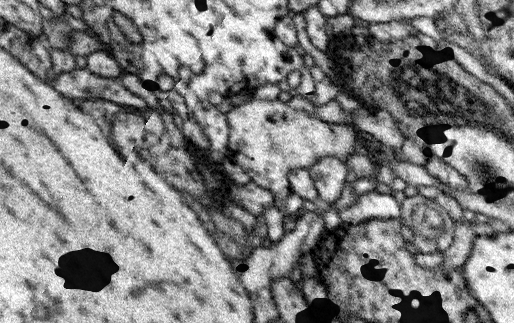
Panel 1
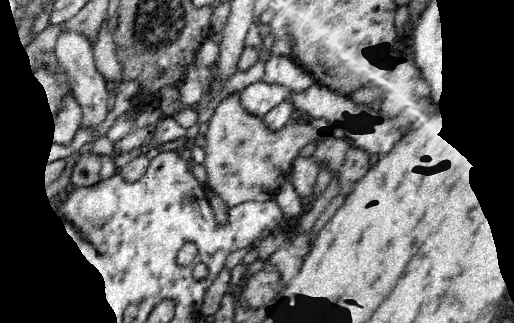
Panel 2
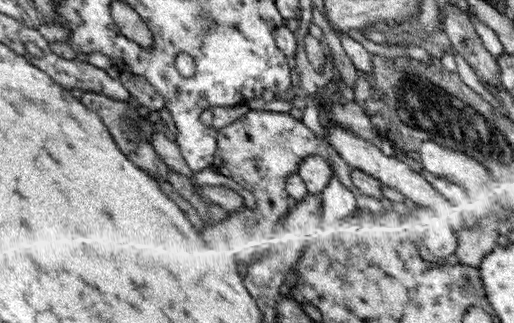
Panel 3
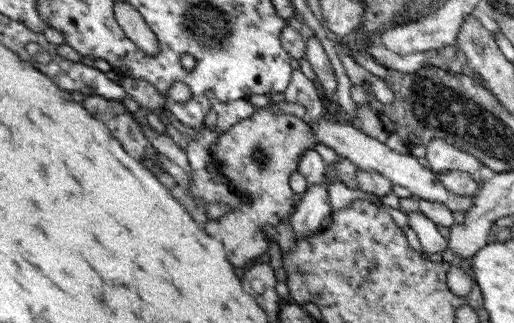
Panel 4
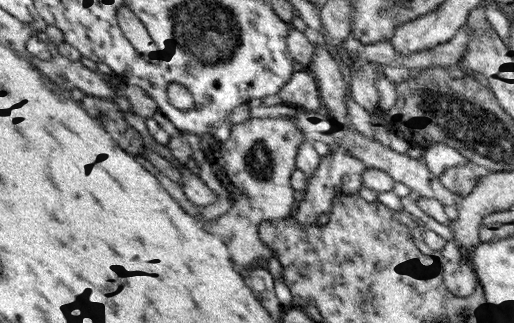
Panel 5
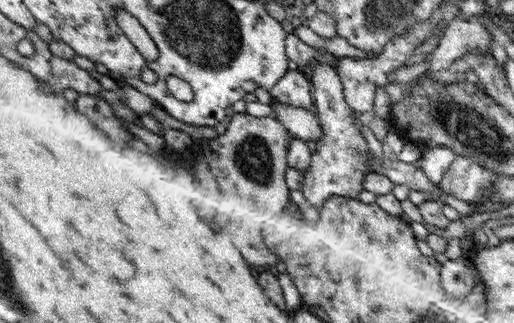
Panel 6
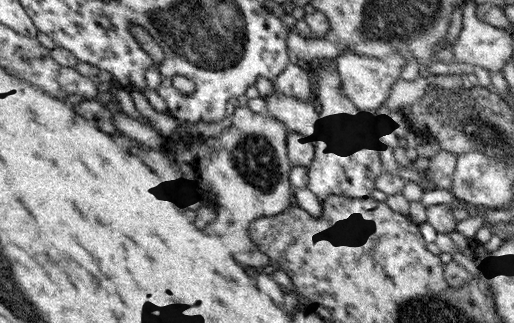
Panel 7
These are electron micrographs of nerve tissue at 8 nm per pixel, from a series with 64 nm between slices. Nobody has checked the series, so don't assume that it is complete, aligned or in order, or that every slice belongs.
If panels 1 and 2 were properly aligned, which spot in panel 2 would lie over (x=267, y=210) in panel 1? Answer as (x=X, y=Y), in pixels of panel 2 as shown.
(x=313, y=145)

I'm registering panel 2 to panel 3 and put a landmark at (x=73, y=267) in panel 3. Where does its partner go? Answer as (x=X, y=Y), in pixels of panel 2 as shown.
(x=411, y=322)

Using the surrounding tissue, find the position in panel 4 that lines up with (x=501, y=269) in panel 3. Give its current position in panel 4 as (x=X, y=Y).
(x=491, y=267)

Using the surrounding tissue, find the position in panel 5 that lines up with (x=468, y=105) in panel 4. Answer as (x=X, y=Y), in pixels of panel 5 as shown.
(x=469, y=104)

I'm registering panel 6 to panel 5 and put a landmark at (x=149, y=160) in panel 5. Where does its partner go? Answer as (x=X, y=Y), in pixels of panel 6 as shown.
(x=145, y=154)

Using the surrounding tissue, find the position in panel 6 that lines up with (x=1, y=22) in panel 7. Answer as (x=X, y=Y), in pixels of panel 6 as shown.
(x=0, y=13)

